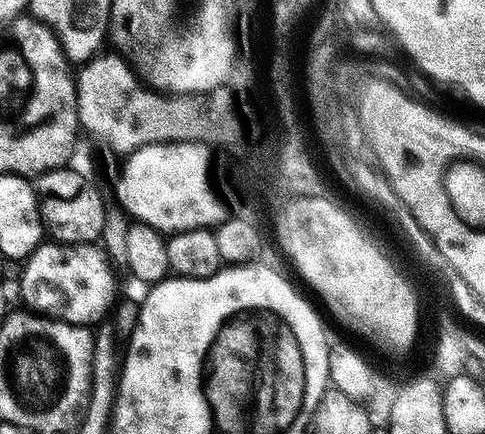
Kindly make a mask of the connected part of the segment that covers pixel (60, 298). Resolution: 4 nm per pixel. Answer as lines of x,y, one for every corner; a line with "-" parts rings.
44,242
23,261
22,268
24,273
20,276
20,296
33,313
64,320
68,324
92,326
103,321
107,317
104,315
107,312
109,315
117,303
117,275
105,253
96,244

